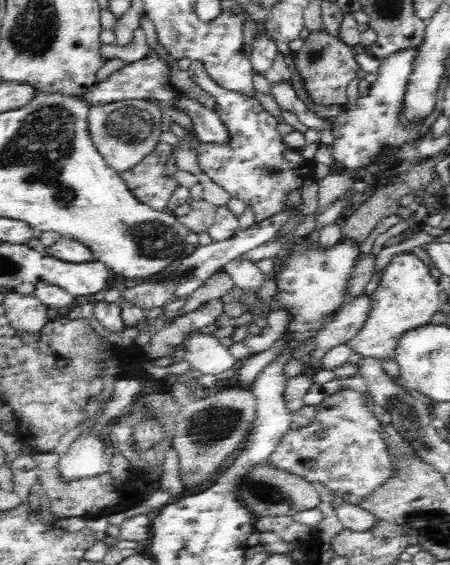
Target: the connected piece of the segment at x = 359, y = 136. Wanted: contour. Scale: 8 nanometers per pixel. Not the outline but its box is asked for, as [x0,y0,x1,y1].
[332,50,417,170]

